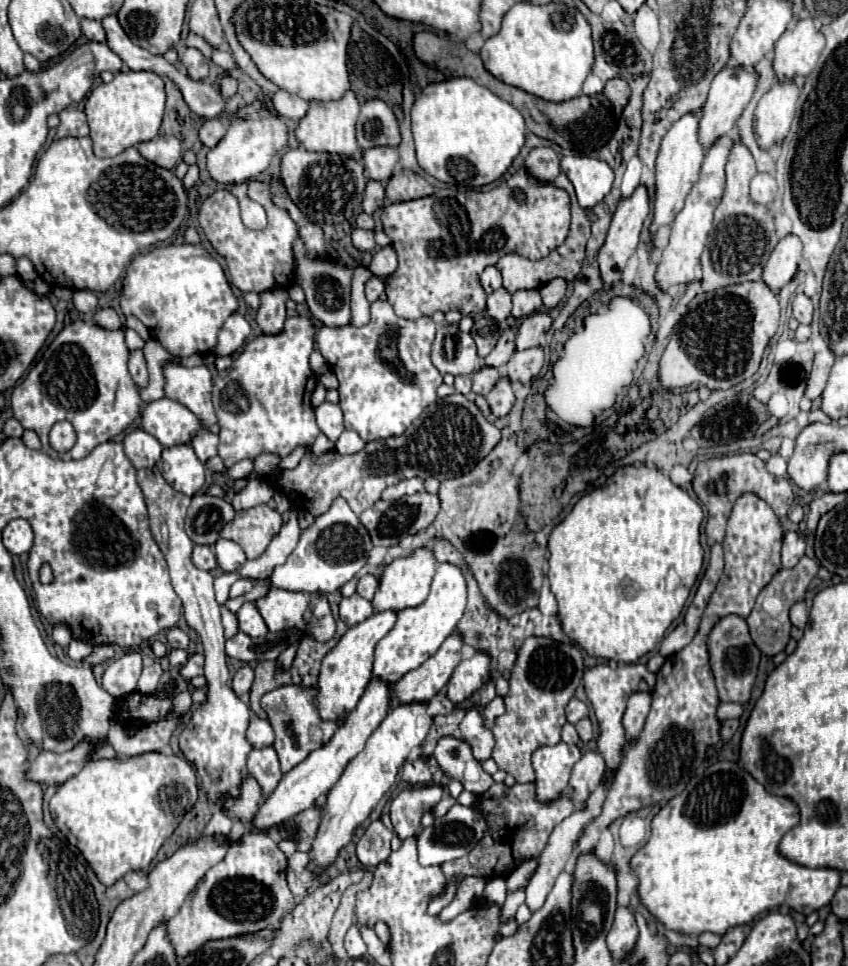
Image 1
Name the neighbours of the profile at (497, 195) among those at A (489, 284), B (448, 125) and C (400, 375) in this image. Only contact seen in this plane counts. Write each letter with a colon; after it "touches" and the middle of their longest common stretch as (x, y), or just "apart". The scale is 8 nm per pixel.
A: touches (481, 274)
B: touches (471, 189)
C: touches (401, 316)

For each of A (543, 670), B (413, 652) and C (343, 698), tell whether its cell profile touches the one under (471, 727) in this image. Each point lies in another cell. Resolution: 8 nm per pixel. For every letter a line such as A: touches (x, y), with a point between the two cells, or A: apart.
A: touches (494, 742)
B: apart
C: apart

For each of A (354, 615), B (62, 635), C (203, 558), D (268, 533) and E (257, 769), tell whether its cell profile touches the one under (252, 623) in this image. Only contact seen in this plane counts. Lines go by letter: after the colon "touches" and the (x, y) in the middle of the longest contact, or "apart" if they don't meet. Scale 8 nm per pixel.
A: apart
B: apart
C: apart
D: apart
E: apart

